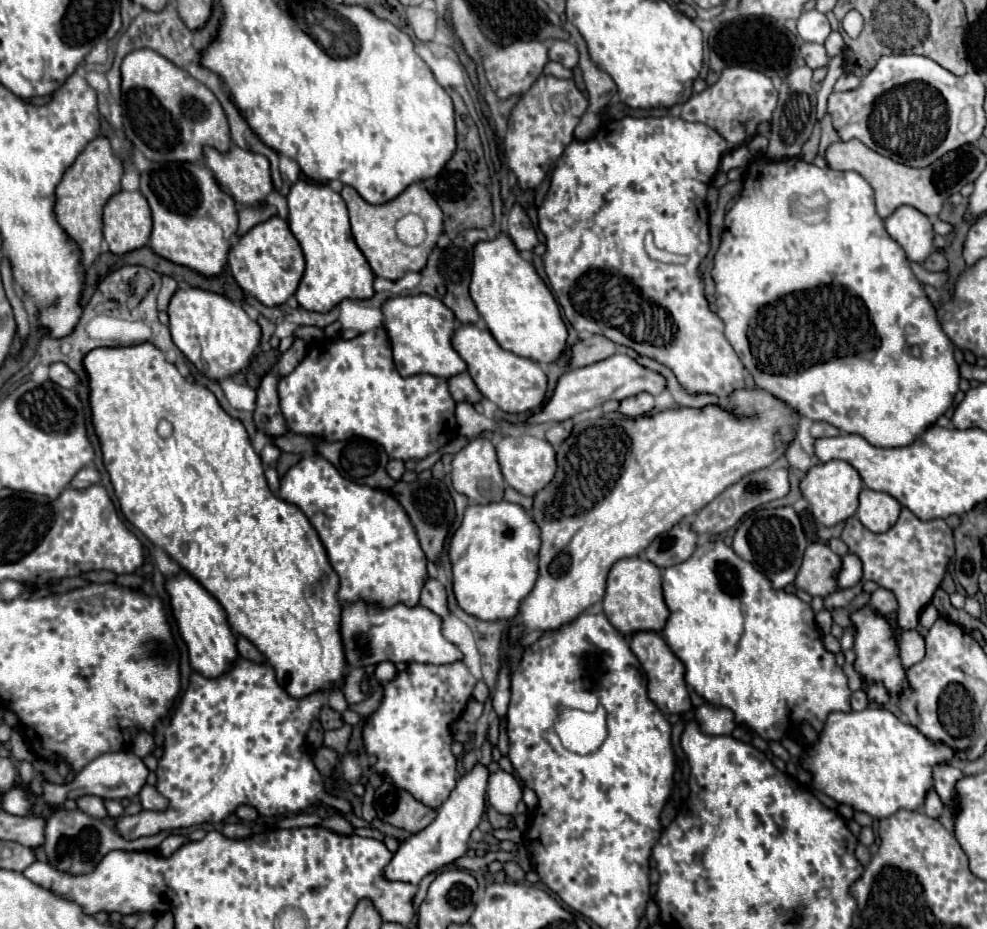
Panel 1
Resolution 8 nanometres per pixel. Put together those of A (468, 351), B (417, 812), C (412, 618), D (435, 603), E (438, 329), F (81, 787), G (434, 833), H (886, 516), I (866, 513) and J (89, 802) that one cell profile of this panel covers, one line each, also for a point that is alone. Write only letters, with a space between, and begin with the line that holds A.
A
B
C
D
E
F
G
H I
J

